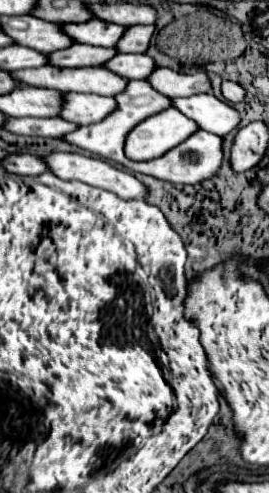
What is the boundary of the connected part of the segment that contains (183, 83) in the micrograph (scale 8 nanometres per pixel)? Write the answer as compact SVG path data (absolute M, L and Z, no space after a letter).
M156 67L146 81L156 89L158 93L166 97L190 97L196 93L208 93L210 83L208 75L204 71L198 71L194 75L184 75L166 67Z

